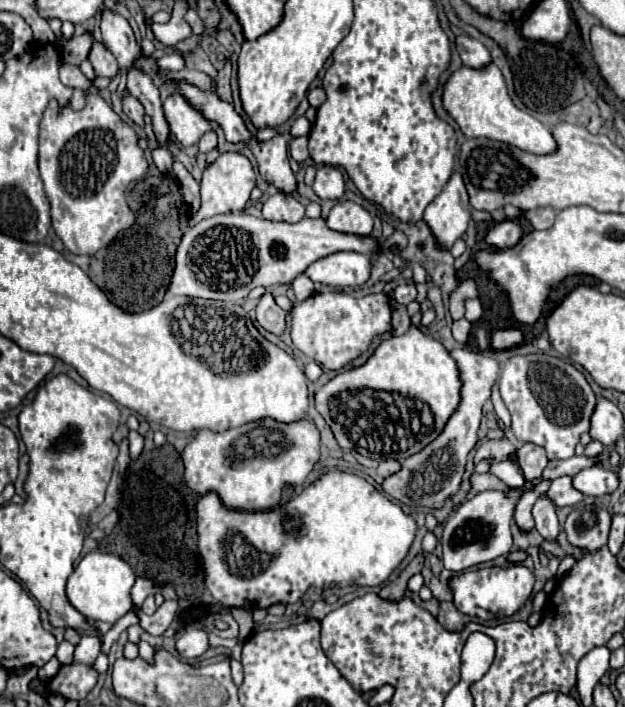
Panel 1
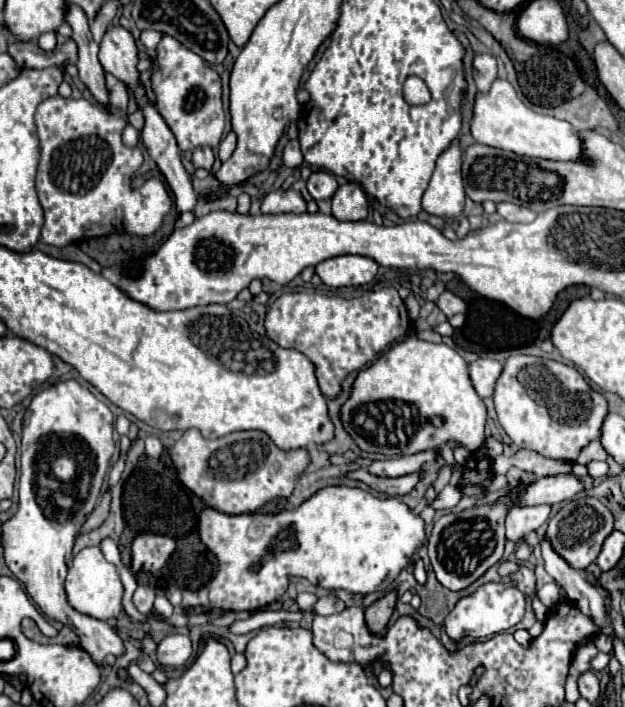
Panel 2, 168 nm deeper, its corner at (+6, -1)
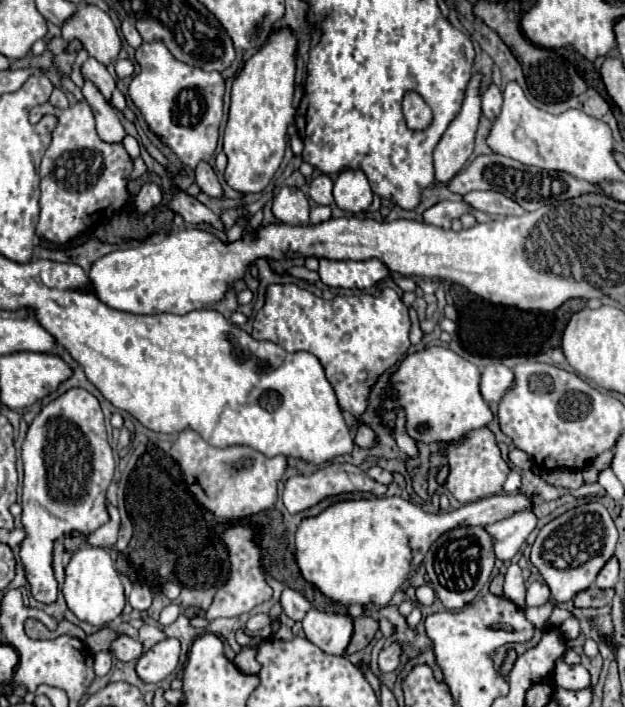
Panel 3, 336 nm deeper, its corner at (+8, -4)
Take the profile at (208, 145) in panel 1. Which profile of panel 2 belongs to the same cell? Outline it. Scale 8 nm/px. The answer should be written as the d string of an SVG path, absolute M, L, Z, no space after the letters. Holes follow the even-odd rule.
M201 146L201 148L193 150L193 166L195 168L211 170L213 162L215 162L215 156L213 156L213 150L209 146Z

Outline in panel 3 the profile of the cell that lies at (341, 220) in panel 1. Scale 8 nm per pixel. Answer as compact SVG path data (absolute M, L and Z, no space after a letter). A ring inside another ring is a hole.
M343 171L333 187L335 203L341 211L363 213L371 205L373 193L363 171Z

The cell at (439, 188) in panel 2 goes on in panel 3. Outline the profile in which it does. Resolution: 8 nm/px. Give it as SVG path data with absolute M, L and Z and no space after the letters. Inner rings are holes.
M473 75L467 85L467 93L463 99L463 107L459 115L451 121L449 129L441 137L439 145L433 153L435 163L435 179L437 183L449 183L465 165L469 155L473 153L473 139L481 115L481 99L477 95L481 75Z

